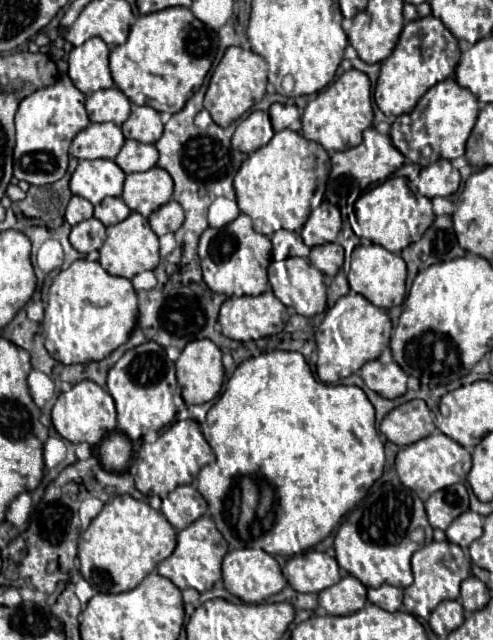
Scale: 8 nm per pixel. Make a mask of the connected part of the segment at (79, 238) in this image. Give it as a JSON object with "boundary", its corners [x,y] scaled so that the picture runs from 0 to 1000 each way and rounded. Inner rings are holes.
{"boundary":[[[183,341],[146,353],[142,381],[166,397],[199,391],[211,375],[215,375],[215,353],[195,341]]]}

